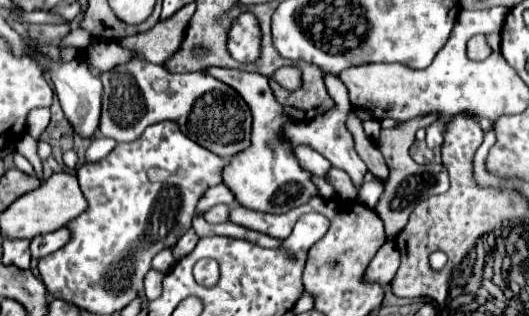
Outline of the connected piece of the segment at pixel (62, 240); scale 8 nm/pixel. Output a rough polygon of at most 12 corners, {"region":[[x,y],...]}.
{"region":[[68,228],[38,234],[30,244],[32,258],[66,246],[70,238]]}

